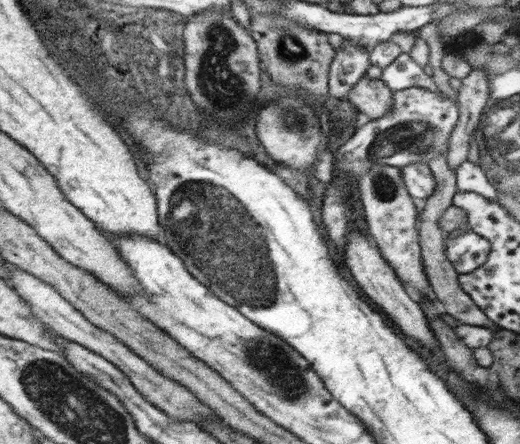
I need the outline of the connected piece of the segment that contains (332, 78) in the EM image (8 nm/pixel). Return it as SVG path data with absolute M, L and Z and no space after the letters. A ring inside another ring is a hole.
M344 39L340 50L335 52L335 58L332 61L329 70L329 95L341 99L347 97L352 86L366 74L366 71L372 66L369 59L370 51L364 51L362 45L355 45L351 39Z

